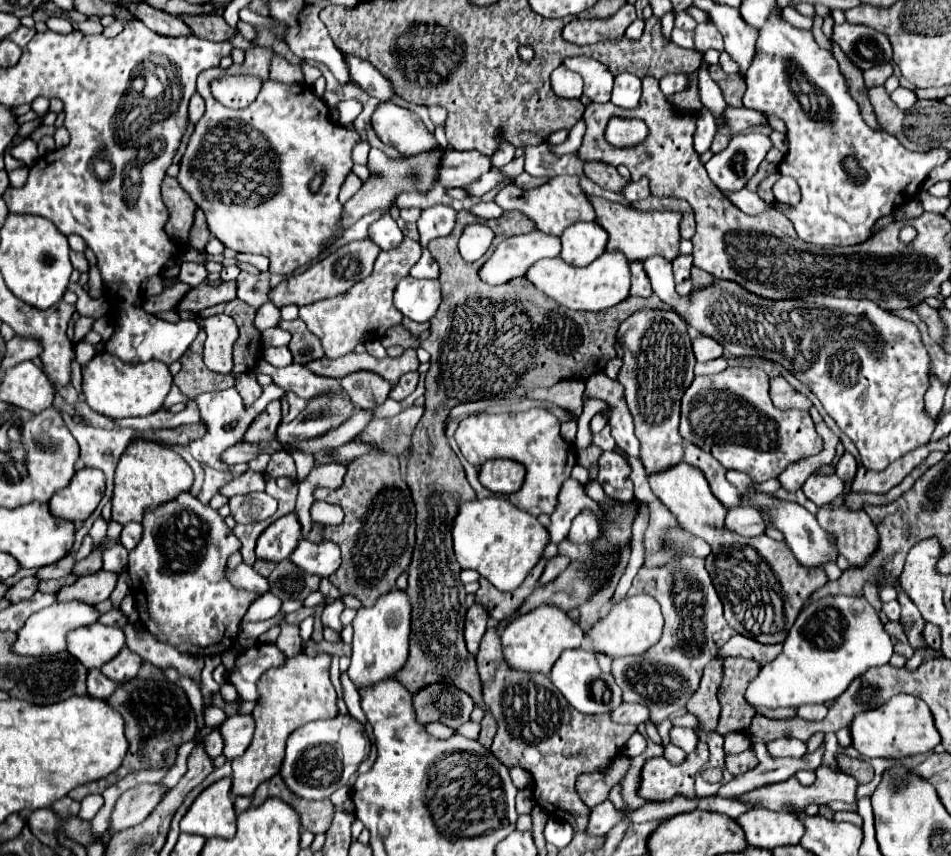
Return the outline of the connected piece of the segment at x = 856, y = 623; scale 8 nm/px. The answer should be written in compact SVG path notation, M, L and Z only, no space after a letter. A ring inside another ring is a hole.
M833 595L809 603L791 627L783 651L749 683L745 699L751 705L801 707L807 703L825 703L837 699L849 683L871 667L889 663L893 655L891 637L885 633L877 611L863 595Z

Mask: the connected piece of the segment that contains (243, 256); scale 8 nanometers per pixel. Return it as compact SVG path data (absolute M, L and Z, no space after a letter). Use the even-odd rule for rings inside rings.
M239 253L239 255L237 255L237 259L239 259L239 261L245 261L245 263L251 263L251 265L255 265L255 267L257 267L261 273L269 269L269 263L267 263L267 259L265 259L263 255L249 255L249 253Z

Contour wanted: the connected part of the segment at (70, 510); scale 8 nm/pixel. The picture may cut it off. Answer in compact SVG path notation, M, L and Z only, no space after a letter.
M81 469L75 473L71 483L57 491L51 501L51 513L61 519L75 521L77 525L85 521L99 505L105 495L105 475L99 469Z

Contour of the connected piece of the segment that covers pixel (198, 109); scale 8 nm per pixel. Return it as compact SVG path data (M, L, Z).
M197 93L191 97L191 103L189 103L189 121L191 123L197 123L205 113L205 103L203 103L203 97L199 97Z

